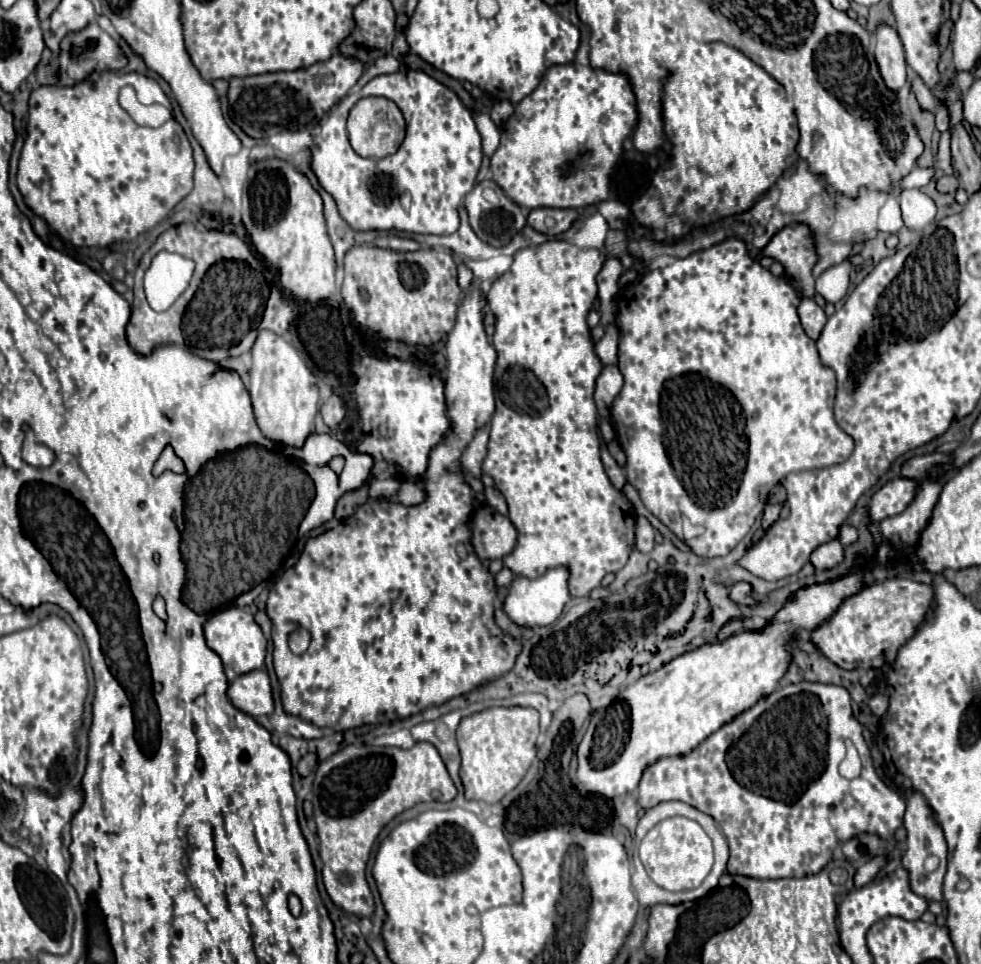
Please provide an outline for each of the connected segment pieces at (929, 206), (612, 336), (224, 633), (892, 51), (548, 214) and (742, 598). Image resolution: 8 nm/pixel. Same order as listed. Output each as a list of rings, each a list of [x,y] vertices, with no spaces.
[[[903,190],[899,204],[901,204],[901,212],[903,212],[903,222],[909,230],[919,232],[919,230],[927,228],[929,224],[933,224],[937,206],[921,190]]]
[[[609,324],[605,328],[605,336],[595,344],[595,352],[603,364],[617,364],[617,342],[619,330],[615,324]]]
[[[225,608],[221,612],[215,612],[207,622],[205,622],[205,638],[207,646],[219,654],[223,660],[225,674],[229,681],[233,681],[241,674],[249,674],[253,670],[259,670],[265,666],[265,650],[267,650],[267,640],[259,628],[259,624],[253,620],[253,614],[245,608]]]
[[[879,24],[875,30],[875,60],[879,62],[879,72],[891,90],[899,92],[907,82],[907,64],[901,38],[893,26]]]
[[[539,208],[539,210],[531,210],[527,224],[531,228],[535,228],[541,234],[547,236],[559,236],[563,232],[567,232],[573,222],[579,218],[577,210],[559,210],[559,208]]]
[[[737,582],[733,584],[731,588],[731,600],[737,602],[737,604],[745,604],[745,606],[757,606],[757,600],[753,596],[753,590],[751,590],[751,584],[747,582]]]

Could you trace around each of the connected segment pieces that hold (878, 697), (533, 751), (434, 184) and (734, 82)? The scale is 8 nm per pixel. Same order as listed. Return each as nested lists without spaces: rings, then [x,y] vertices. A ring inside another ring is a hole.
[[[875,694],[871,700],[869,700],[869,708],[875,716],[883,716],[885,710],[887,710],[887,696],[883,694]]]
[[[487,708],[463,718],[457,728],[457,744],[461,750],[461,780],[465,786],[465,798],[495,804],[511,792],[537,756],[537,736],[539,712],[535,708]]]
[[[407,66],[393,74],[373,78],[361,88],[359,96],[383,96],[393,100],[405,116],[407,136],[399,150],[391,156],[385,156],[381,160],[361,158],[349,144],[345,128],[347,118],[341,116],[341,108],[331,112],[327,122],[315,132],[311,144],[311,168],[317,174],[319,184],[335,198],[339,212],[355,230],[405,230],[415,234],[453,234],[459,228],[457,208],[463,202],[463,194],[469,194],[475,188],[477,172],[483,160],[483,140],[469,108],[465,108],[465,104],[453,90],[449,90],[435,78],[427,76],[425,72],[411,70]],[[403,192],[411,194],[411,206],[407,210],[399,202],[399,196]]]
[[[713,42],[695,64],[679,66],[663,88],[665,132],[673,144],[673,156],[651,180],[651,188],[631,206],[635,222],[649,226],[657,240],[681,238],[687,232],[687,220],[709,224],[751,206],[755,198],[767,192],[783,172],[785,160],[795,152],[799,130],[787,94],[761,66],[751,62],[739,50]]]

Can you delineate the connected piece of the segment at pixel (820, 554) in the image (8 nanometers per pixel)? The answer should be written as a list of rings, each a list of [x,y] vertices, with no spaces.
[[[831,540],[831,542],[823,544],[823,546],[819,546],[811,554],[811,564],[815,566],[815,570],[831,570],[841,560],[843,560],[843,546],[841,546],[839,540]]]

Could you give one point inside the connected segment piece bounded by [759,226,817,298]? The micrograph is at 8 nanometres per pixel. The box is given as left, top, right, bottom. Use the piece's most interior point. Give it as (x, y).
(793, 247)

